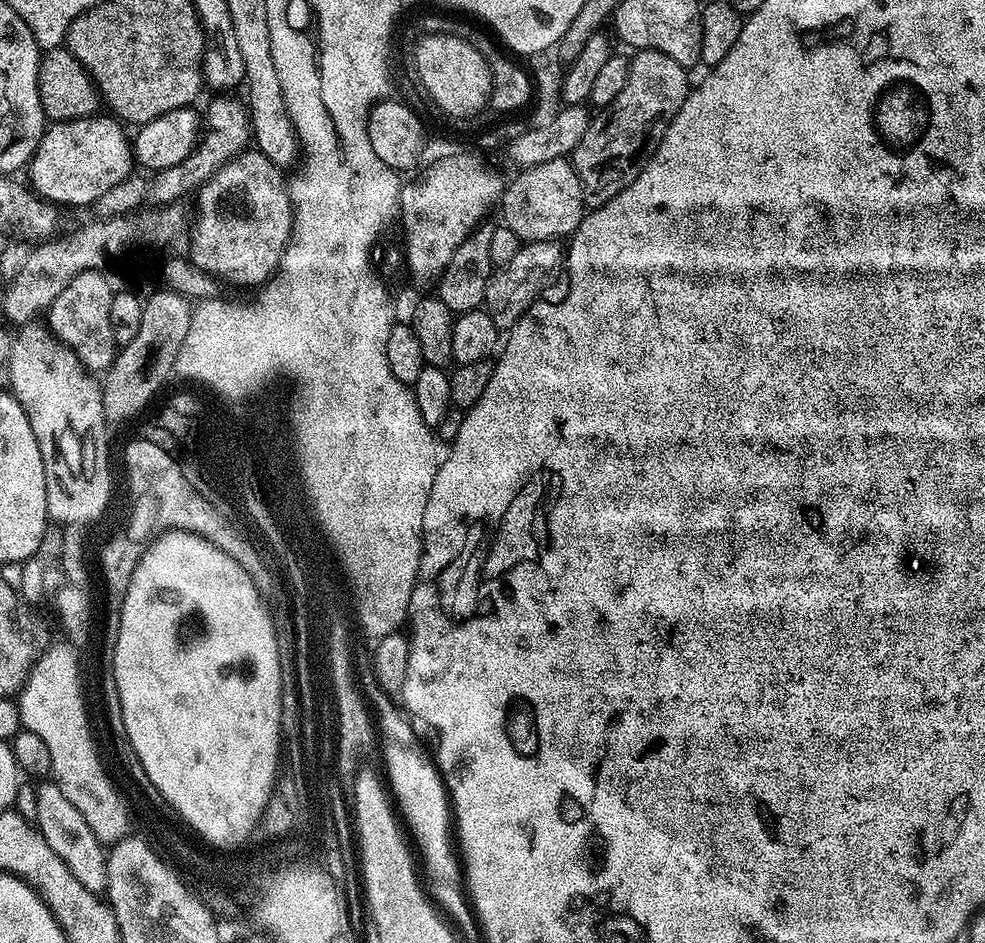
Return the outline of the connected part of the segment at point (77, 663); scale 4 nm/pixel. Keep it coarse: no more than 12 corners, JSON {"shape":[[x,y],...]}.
{"shape":[[49,645],[18,693],[51,779],[93,833],[124,832],[112,790],[96,790],[81,656]]}

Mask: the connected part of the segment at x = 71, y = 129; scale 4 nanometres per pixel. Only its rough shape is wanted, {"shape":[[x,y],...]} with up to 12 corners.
{"shape":[[108,114],[49,123],[30,161],[36,195],[91,206],[133,175]]}

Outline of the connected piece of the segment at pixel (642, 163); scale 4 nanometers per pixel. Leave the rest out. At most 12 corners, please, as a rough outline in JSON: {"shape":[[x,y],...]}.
{"shape":[[641,48],[570,157],[588,206],[626,190],[690,91]]}

